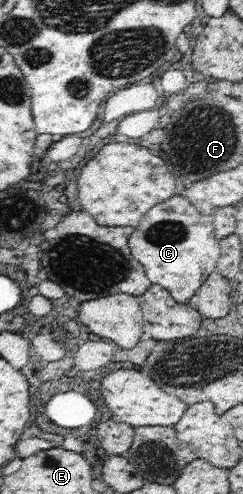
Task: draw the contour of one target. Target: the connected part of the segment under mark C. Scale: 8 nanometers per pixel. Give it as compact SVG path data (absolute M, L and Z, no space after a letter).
M182 194L153 206L143 222L134 227L128 238L131 255L143 265L152 285L161 285L179 303L187 304L197 289L216 270L222 256L220 241L216 237L210 217L201 214Z

